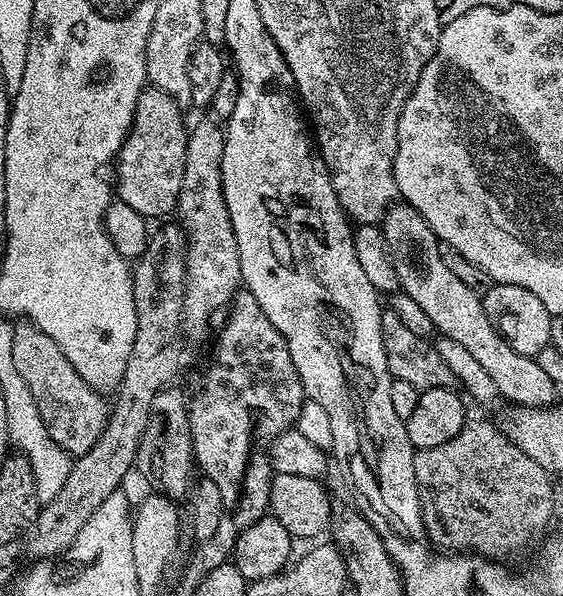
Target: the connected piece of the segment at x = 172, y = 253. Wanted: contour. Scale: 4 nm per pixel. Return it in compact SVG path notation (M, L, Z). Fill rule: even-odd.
M163 222L159 231L155 230L146 243L142 256L133 264L134 304L136 305L136 337L132 341L132 353L128 353L128 365L124 377L116 388L112 399L112 414L106 422L104 433L88 453L77 456L71 462L67 480L60 491L51 499L45 500L39 510L38 520L30 528L28 551L34 557L61 557L78 539L80 529L108 501L108 497L123 486L122 478L135 466L138 458L138 446L144 437L144 429L150 420L152 401L163 387L171 386L178 375L178 366L182 363L182 310L184 309L184 292L186 291L186 233L177 222Z

